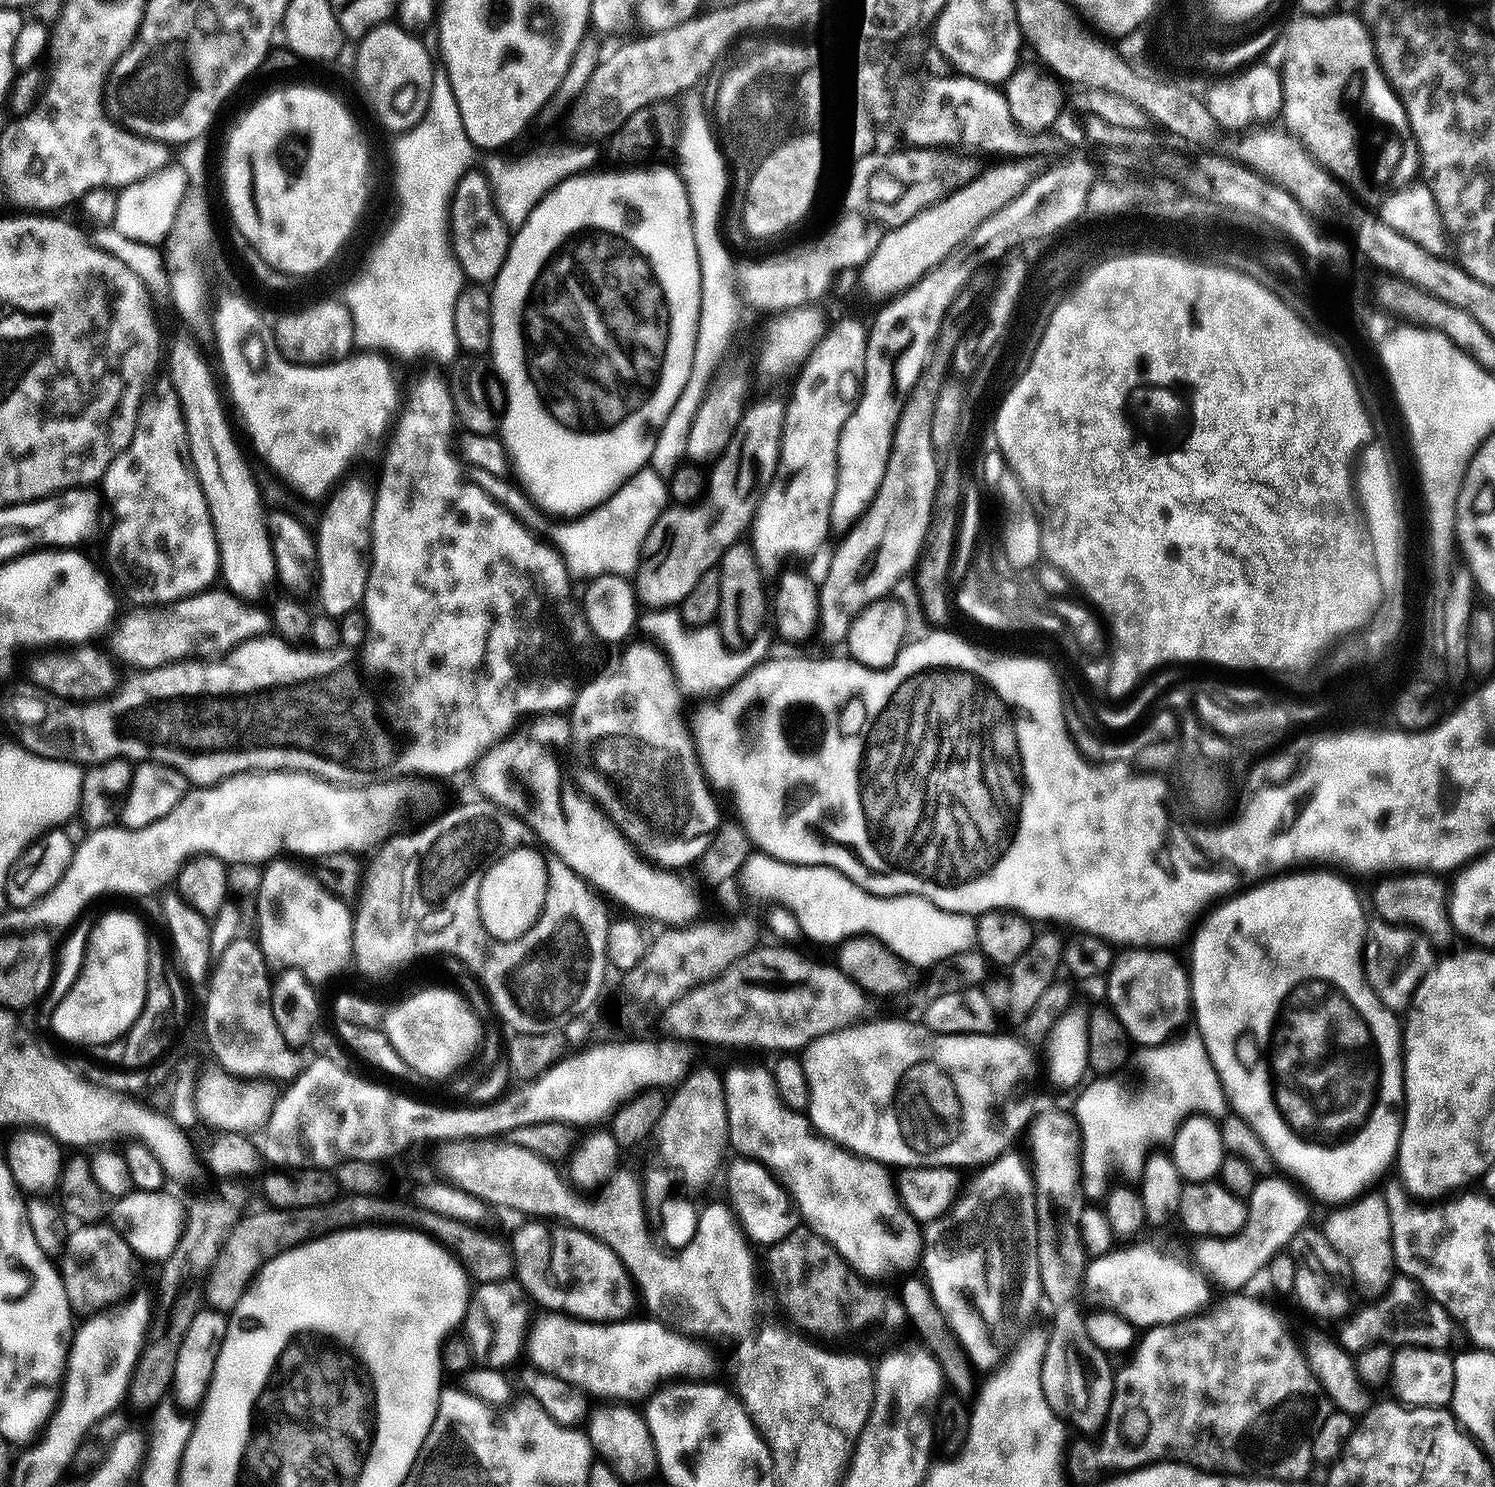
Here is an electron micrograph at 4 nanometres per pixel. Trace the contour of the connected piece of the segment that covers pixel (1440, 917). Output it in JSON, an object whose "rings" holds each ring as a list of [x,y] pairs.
{"rings":[[[1400,874],[1395,878],[1381,880],[1384,881],[1372,892],[1372,904],[1376,907],[1377,914],[1384,919],[1383,923],[1385,925],[1411,926],[1428,942],[1431,942],[1431,940],[1436,944],[1448,944],[1451,942],[1452,936],[1454,937],[1454,927],[1452,925],[1452,915],[1449,912],[1450,892],[1446,884],[1440,881],[1443,879],[1437,878],[1432,874]]]}

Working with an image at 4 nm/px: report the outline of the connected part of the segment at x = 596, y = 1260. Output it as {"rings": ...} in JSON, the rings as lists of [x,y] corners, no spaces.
{"rings":[[[524,1222],[510,1239],[512,1263],[515,1279],[523,1286],[525,1293],[533,1301],[541,1304],[541,1309],[559,1312],[577,1320],[593,1322],[619,1322],[629,1319],[638,1308],[638,1292],[628,1275],[623,1262],[600,1240],[595,1240],[588,1232],[571,1226],[556,1226],[548,1229],[544,1222]]]}

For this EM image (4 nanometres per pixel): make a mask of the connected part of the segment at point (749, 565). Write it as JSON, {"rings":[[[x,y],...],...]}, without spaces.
{"rings":[[[747,543],[730,545],[722,554],[718,565],[720,573],[720,605],[716,611],[720,636],[727,648],[745,648],[751,640],[761,635],[764,629],[764,615],[770,612],[770,596],[764,593],[765,579],[762,577],[756,556]]]}

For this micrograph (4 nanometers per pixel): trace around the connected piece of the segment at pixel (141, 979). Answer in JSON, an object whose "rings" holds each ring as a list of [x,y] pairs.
{"rings":[[[108,912],[101,920],[97,919],[77,980],[51,1009],[53,1030],[62,1039],[84,1046],[110,1043],[127,1036],[146,998],[149,943],[143,922],[132,912]]]}

